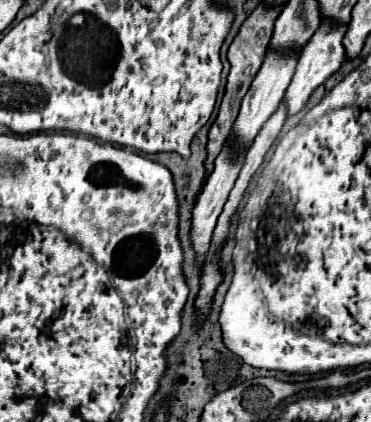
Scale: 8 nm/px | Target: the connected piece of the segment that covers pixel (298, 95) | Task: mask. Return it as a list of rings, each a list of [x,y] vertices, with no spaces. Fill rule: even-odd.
[[[319,26],[317,34],[313,36],[313,42],[309,42],[309,46],[305,46],[305,54],[301,54],[301,58],[297,62],[295,76],[283,94],[283,102],[287,106],[287,116],[297,116],[305,108],[309,96],[339,70],[339,66],[345,60],[345,48],[343,48],[345,30],[347,30],[347,26],[341,26],[341,30],[331,30],[331,32],[321,30],[321,26]]]

